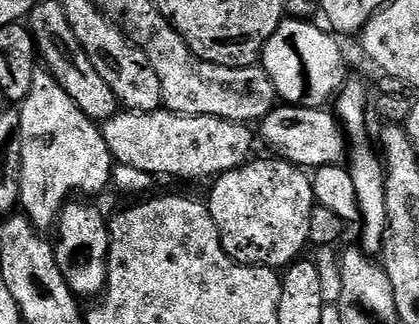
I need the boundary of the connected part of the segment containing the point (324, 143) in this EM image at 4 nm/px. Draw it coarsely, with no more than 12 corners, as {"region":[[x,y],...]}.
{"region":[[276,105],[263,138],[296,166],[338,166],[349,138],[330,109]]}

